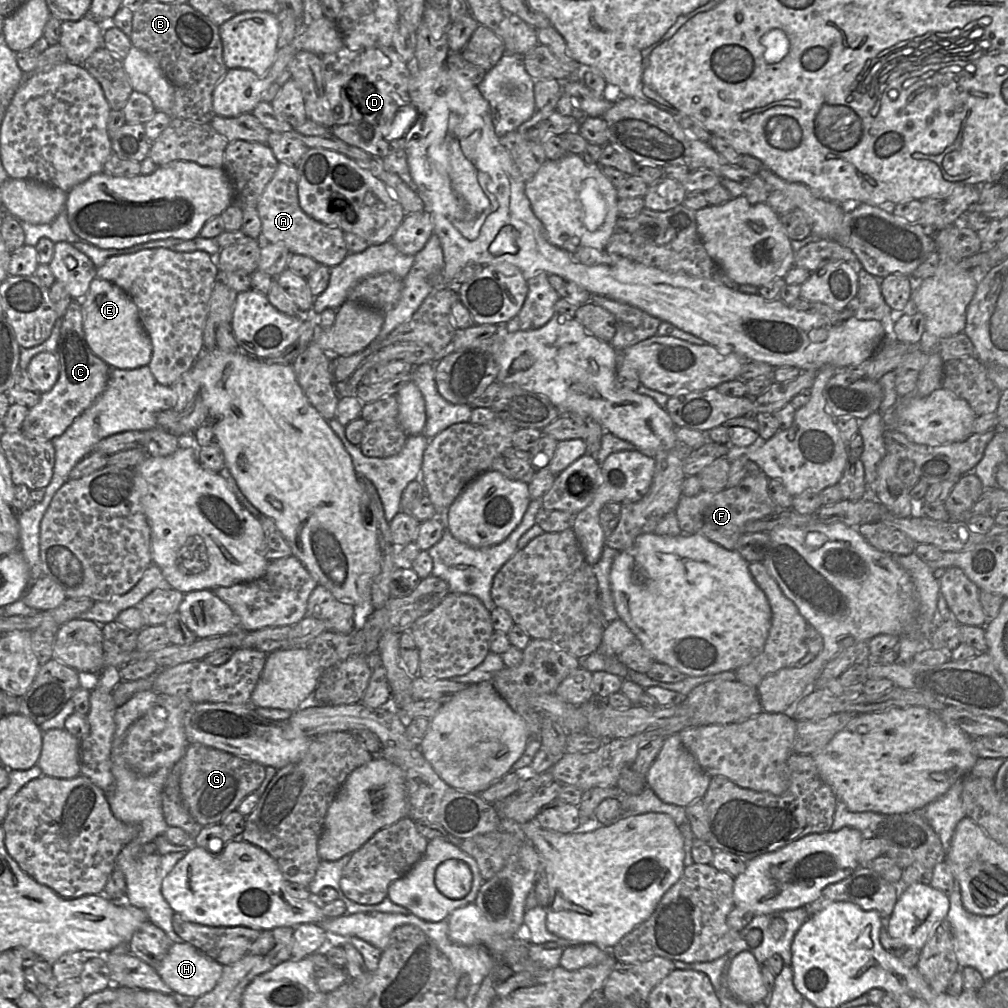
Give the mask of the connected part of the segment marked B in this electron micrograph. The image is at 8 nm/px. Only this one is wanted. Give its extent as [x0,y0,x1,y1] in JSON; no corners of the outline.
[132,1,228,123]

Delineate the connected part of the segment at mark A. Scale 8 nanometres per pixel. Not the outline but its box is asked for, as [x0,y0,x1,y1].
[257,162,348,267]

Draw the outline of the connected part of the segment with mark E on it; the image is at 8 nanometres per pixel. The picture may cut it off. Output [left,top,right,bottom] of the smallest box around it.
[81,277,152,369]

